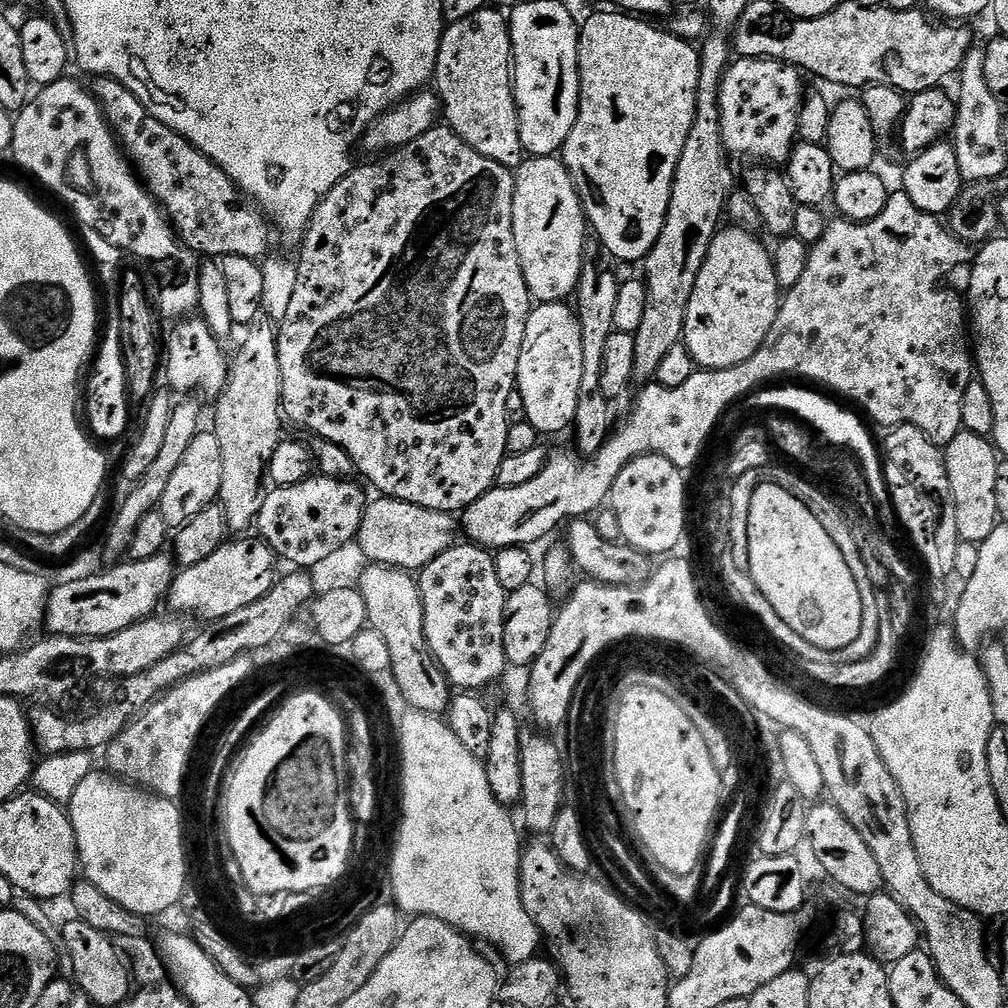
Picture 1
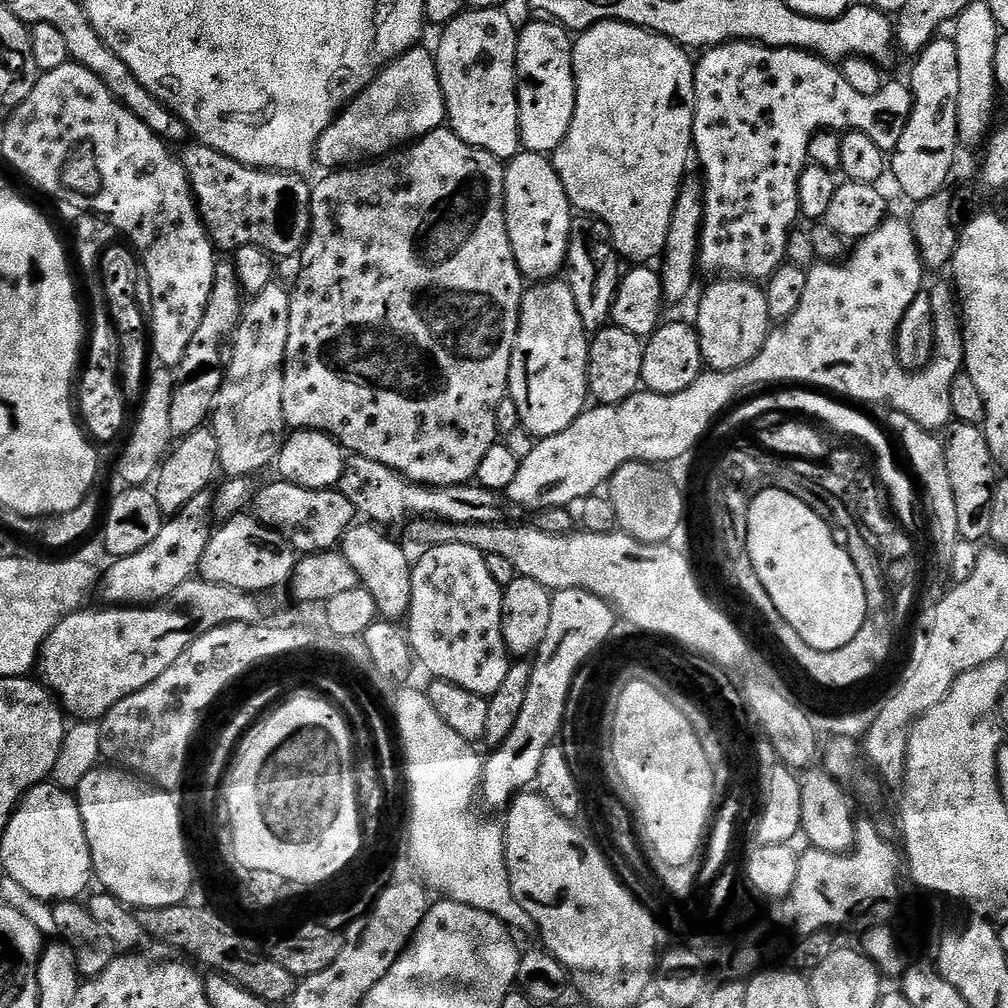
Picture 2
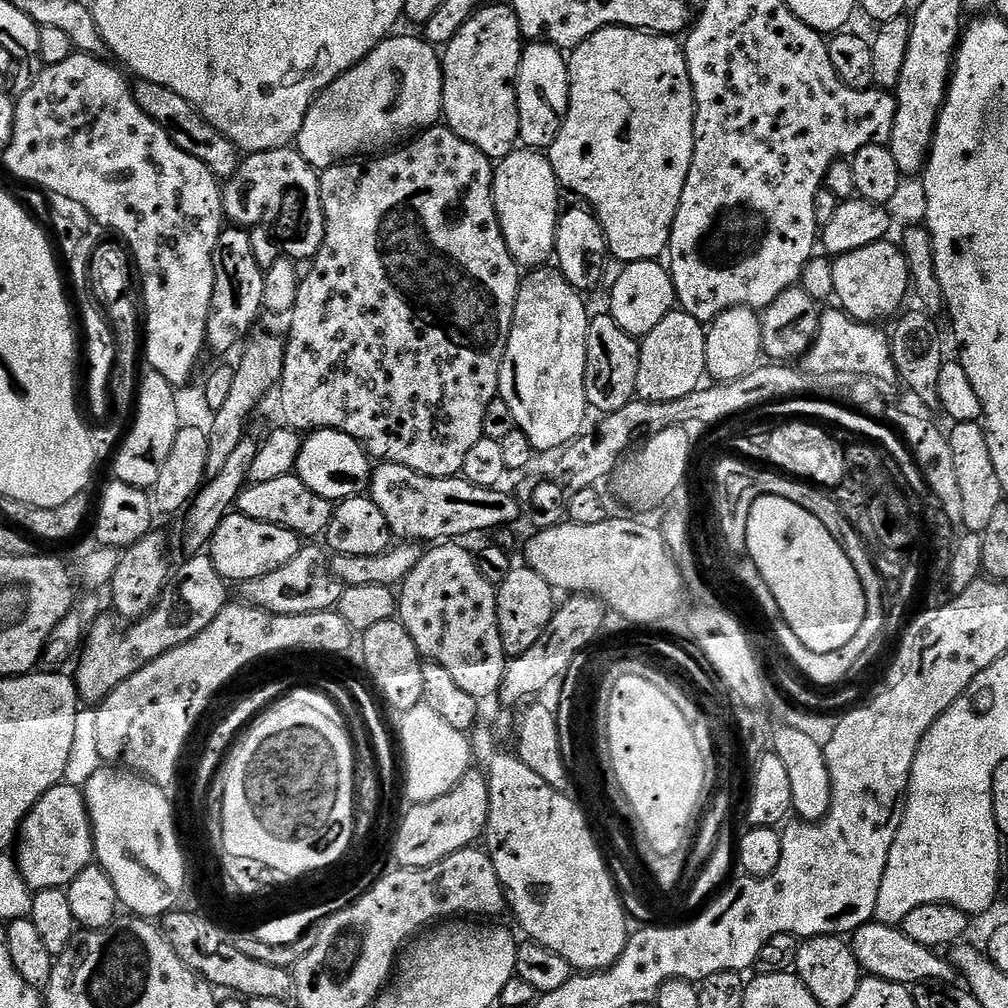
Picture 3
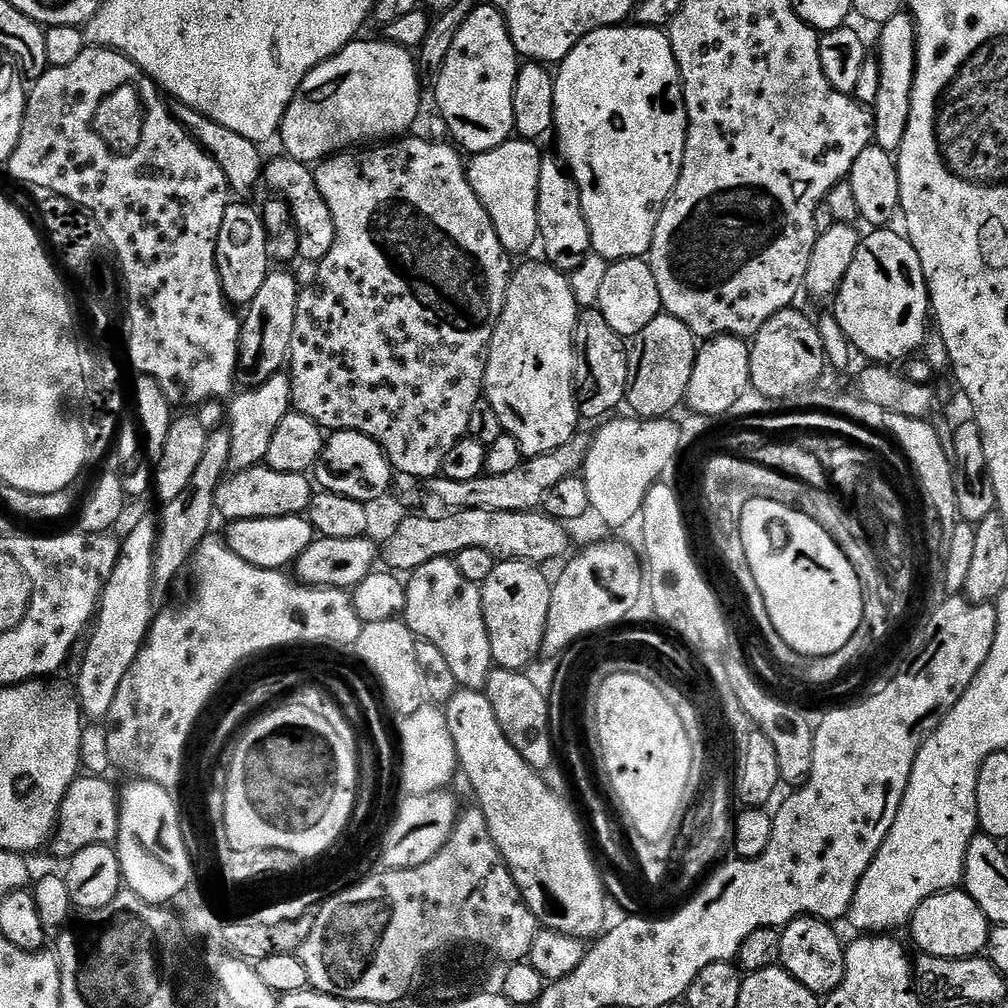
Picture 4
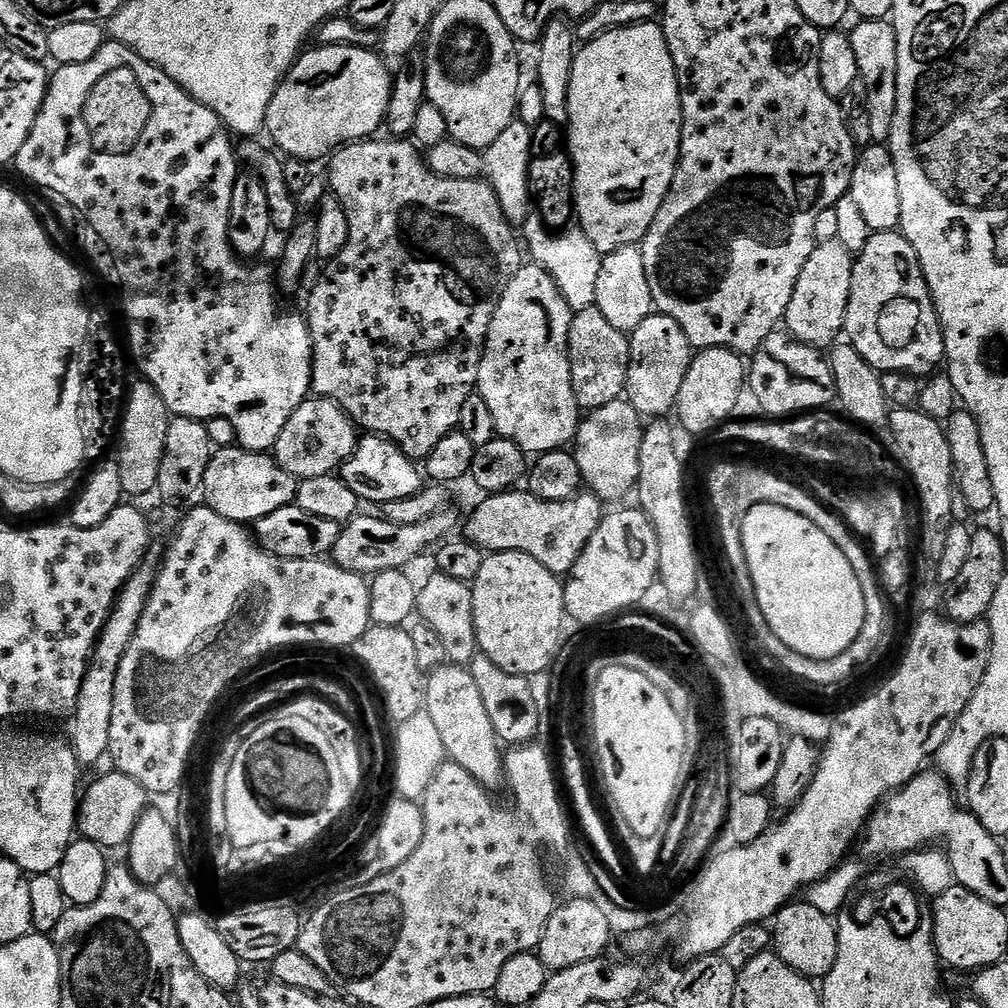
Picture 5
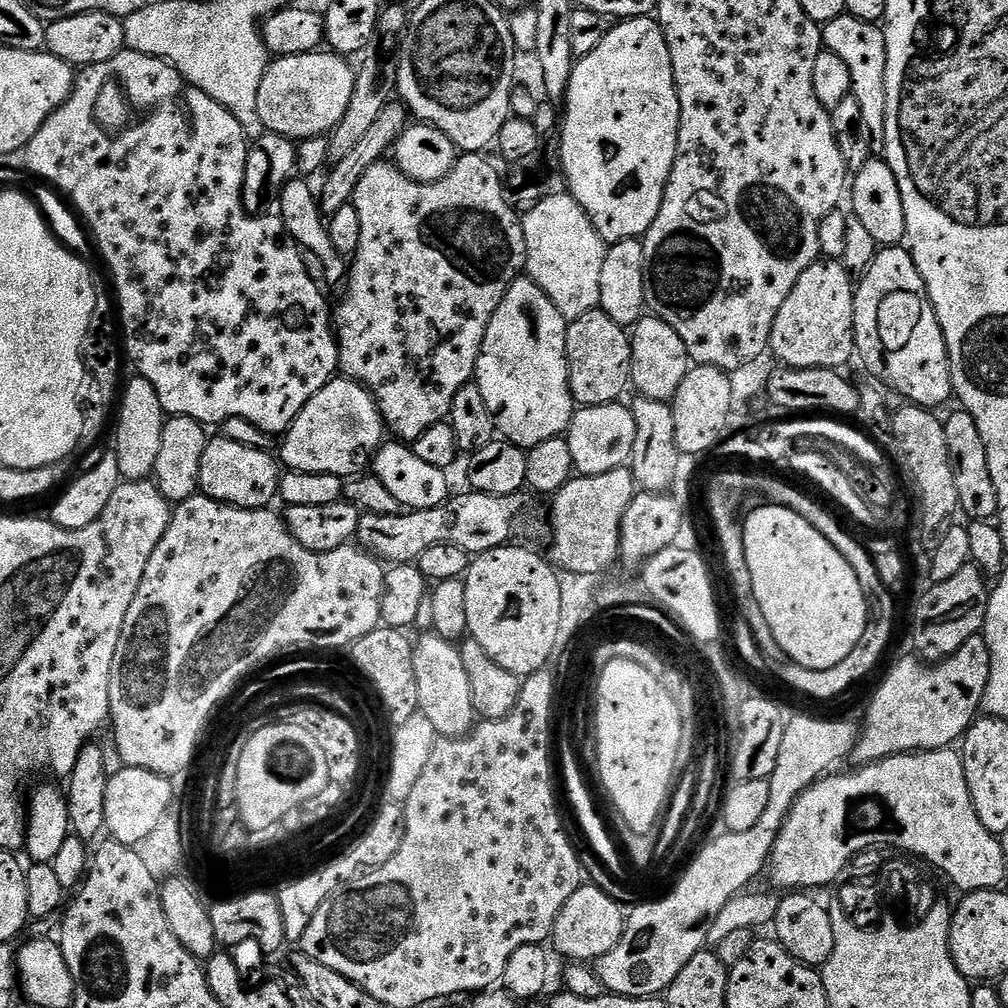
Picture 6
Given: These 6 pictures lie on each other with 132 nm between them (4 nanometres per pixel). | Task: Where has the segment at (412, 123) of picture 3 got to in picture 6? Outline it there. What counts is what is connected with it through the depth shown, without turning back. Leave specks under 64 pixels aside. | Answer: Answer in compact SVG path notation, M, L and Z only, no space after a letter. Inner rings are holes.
M317 50L273 59L262 78L262 86L258 86L258 114L265 129L297 142L331 133L342 122L356 86L356 72L353 65L351 68L348 64L351 63L345 57L331 50Z

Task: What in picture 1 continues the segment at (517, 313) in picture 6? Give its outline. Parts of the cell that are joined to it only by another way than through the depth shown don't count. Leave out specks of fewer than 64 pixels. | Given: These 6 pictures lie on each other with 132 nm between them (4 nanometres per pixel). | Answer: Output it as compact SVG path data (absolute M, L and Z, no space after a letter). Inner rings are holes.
M564 302L537 303L526 322L516 386L522 394L524 415L537 432L560 432L573 427L582 381L582 326L577 313Z

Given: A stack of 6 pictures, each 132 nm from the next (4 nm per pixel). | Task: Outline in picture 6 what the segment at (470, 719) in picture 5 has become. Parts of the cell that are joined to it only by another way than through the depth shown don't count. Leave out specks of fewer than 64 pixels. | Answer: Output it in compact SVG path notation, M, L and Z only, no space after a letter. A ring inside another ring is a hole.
M424 634L415 641L414 679L418 681L420 712L430 718L430 726L441 737L466 736L472 731L478 717L474 710L474 698L470 690L470 678L462 667L462 654L453 641L435 634Z

